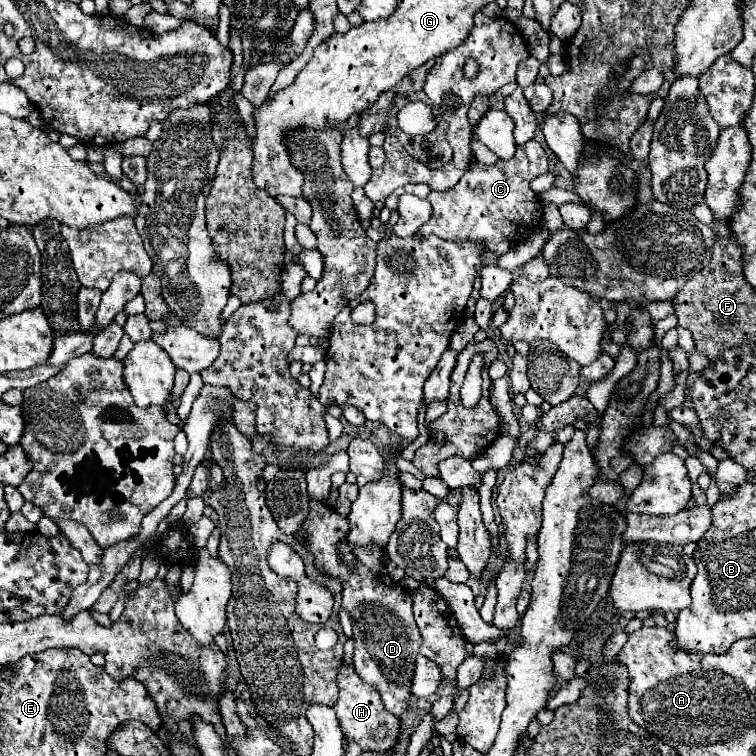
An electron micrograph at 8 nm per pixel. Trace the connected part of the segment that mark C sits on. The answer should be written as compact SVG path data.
M536 139L518 145L516 155L508 161L500 159L496 165L472 163L452 189L428 195L434 213L420 227L418 237L438 235L456 243L484 243L486 251L504 255L516 239L522 239L528 231L536 231L542 223L542 203L530 189L530 181L542 173L548 173L548 157Z

